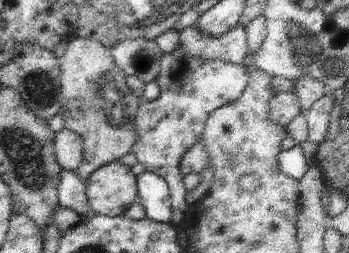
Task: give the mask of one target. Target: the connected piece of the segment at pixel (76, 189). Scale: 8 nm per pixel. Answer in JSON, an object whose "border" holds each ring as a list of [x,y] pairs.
{"border":[[[62,169],[58,186],[58,206],[73,209],[83,219],[95,215],[86,196],[85,182],[77,177],[77,170]]]}

